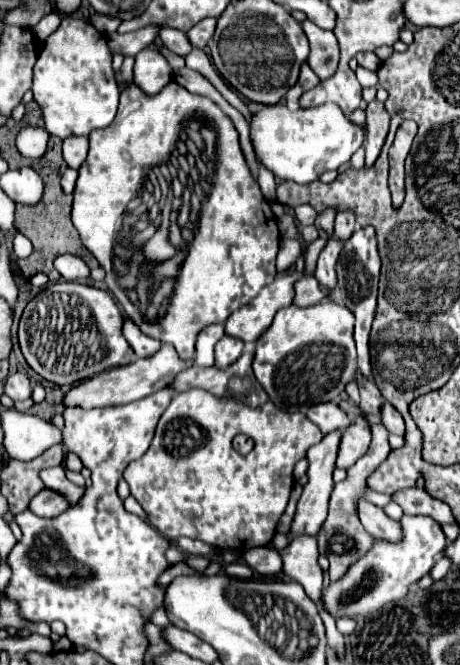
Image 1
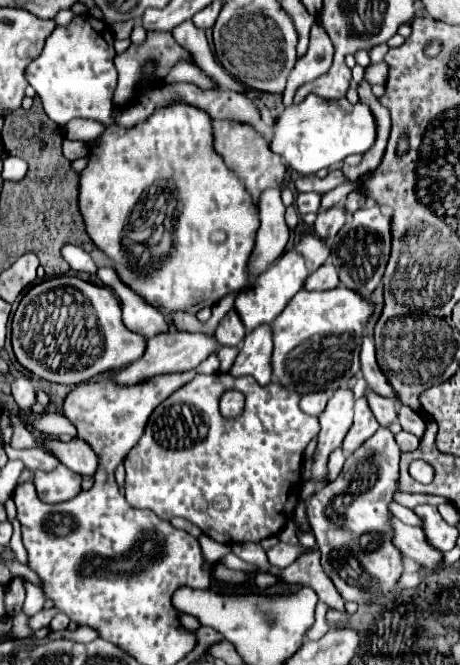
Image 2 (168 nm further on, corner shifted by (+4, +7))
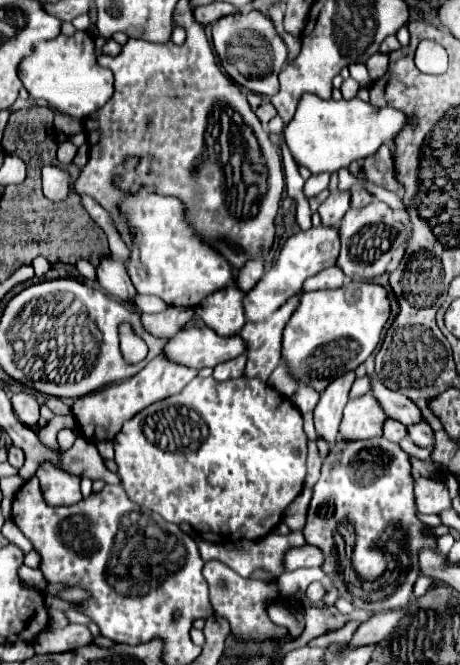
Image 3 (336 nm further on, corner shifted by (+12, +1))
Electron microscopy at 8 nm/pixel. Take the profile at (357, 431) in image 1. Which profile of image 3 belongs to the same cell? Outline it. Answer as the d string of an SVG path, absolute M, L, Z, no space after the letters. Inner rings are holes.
M372 394L354 398L344 408L344 418L340 424L338 438L342 440L364 440L382 436L384 422L388 420L384 408Z

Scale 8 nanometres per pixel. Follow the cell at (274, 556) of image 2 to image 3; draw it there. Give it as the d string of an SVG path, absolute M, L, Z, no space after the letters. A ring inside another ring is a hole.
M306 544L302 548L296 550L288 550L288 554L284 556L284 564L288 566L288 570L296 570L296 568L320 568L324 564L324 554L318 546Z

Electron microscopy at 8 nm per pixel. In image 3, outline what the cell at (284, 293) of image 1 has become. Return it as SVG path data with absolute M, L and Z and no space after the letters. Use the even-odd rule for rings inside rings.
M318 226L318 228L310 228L306 232L298 232L290 236L284 242L274 266L262 276L262 280L244 298L246 320L256 322L260 318L268 318L268 314L278 310L292 294L298 294L302 290L302 284L306 278L318 274L328 266L334 266L338 260L338 254L340 254L340 234L338 234L338 228L334 226Z

